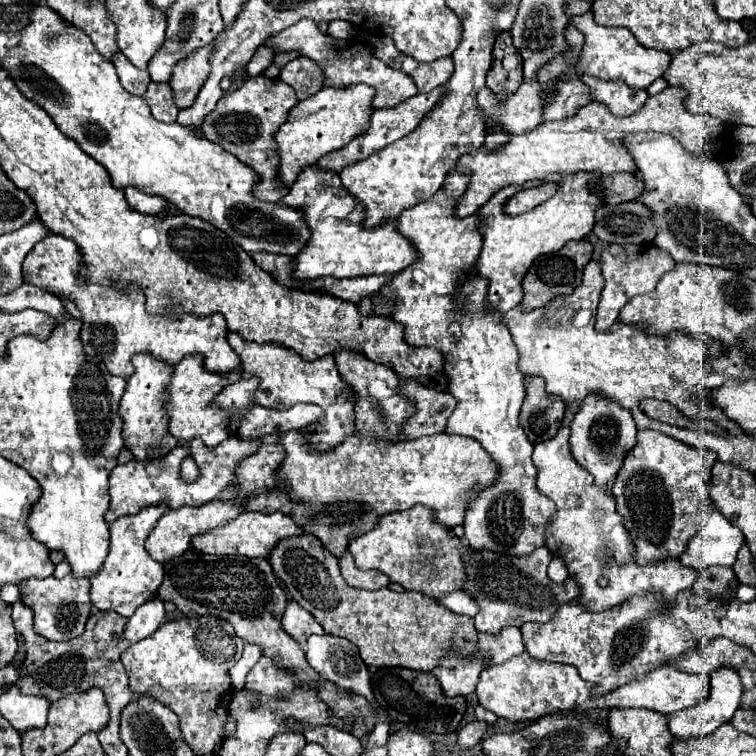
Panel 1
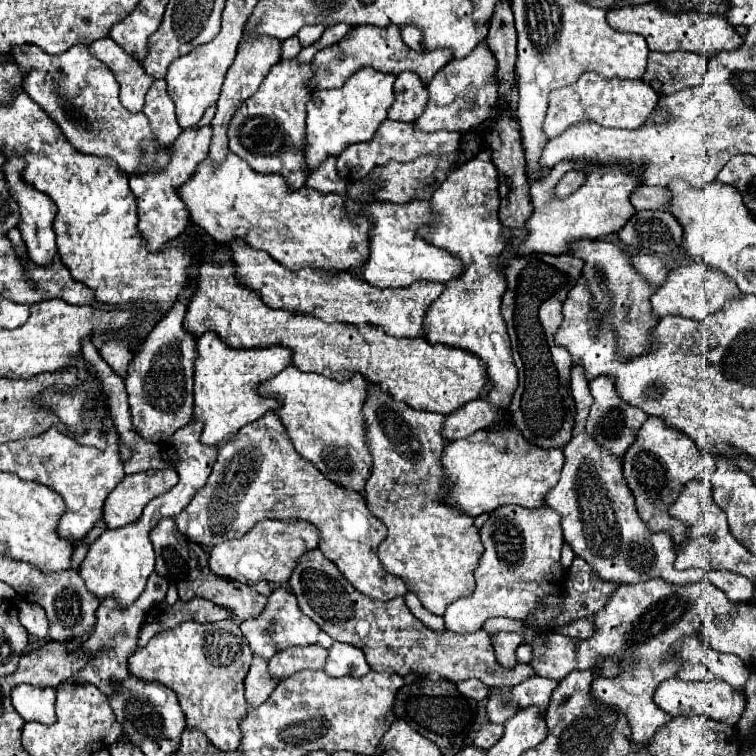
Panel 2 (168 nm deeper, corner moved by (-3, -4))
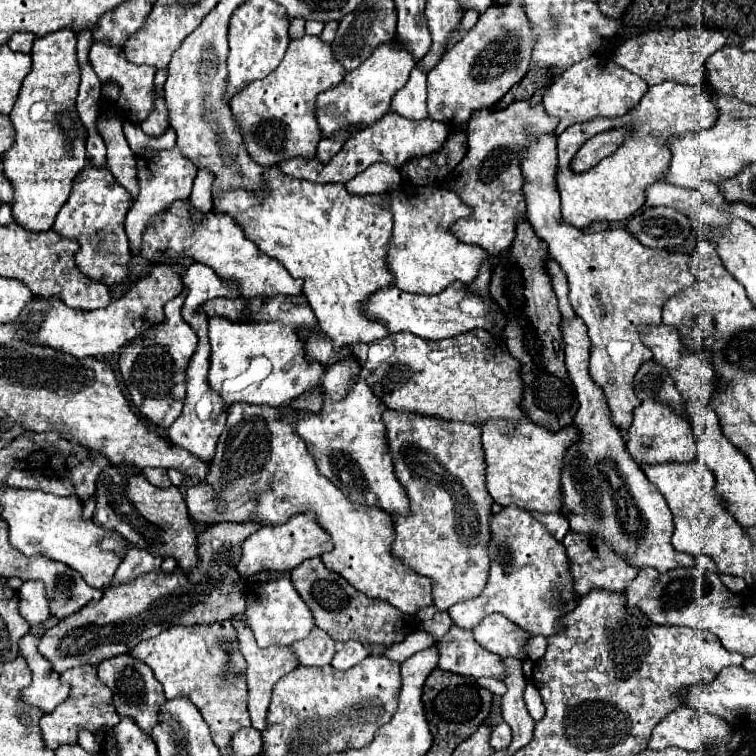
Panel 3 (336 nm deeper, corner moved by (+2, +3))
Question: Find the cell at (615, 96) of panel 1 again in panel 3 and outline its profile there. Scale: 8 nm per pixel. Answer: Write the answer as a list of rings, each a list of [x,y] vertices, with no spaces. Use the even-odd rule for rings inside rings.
[[[591,57],[571,65],[555,79],[555,83],[543,95],[543,107],[547,113],[559,119],[555,135],[561,135],[567,127],[585,123],[595,117],[623,117],[639,105],[647,87],[649,85],[641,81],[641,77],[629,73],[627,69],[621,69],[621,65],[617,65],[615,61]]]

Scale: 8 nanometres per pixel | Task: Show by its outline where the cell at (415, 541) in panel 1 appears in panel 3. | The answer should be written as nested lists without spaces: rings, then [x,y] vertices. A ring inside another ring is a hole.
[[[385,409],[383,425],[387,429],[387,447],[393,457],[393,469],[399,483],[409,497],[407,515],[393,513],[395,541],[391,547],[393,557],[409,565],[419,575],[425,575],[433,583],[433,605],[439,611],[447,611],[451,605],[477,597],[485,587],[489,575],[489,517],[493,499],[485,489],[485,461],[481,449],[481,429],[471,423],[445,421],[433,415],[417,415],[395,409]]]

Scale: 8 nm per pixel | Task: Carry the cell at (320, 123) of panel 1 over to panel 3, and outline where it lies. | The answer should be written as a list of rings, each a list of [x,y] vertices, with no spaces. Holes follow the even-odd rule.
[[[399,43],[381,45],[367,61],[363,61],[357,69],[349,71],[345,79],[335,85],[333,89],[321,91],[315,99],[315,119],[319,121],[321,135],[325,139],[333,137],[335,133],[349,131],[353,127],[369,127],[373,121],[379,121],[389,111],[391,97],[407,83],[407,77],[415,65],[415,59],[401,49]]]

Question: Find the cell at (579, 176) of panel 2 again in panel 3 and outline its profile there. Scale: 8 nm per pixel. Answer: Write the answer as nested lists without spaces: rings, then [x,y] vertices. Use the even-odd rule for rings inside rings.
[[[613,129],[607,133],[599,133],[591,137],[573,157],[571,161],[571,171],[573,173],[585,173],[591,167],[595,167],[603,157],[611,155],[623,141],[627,129]]]

